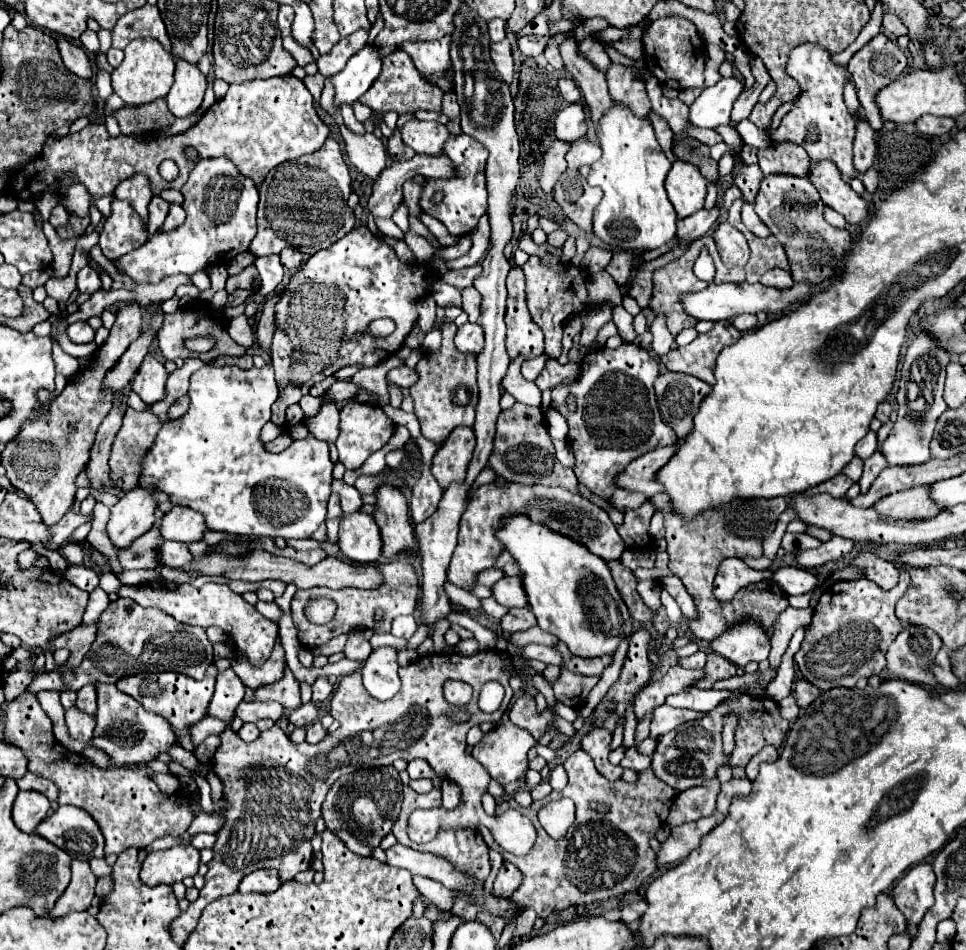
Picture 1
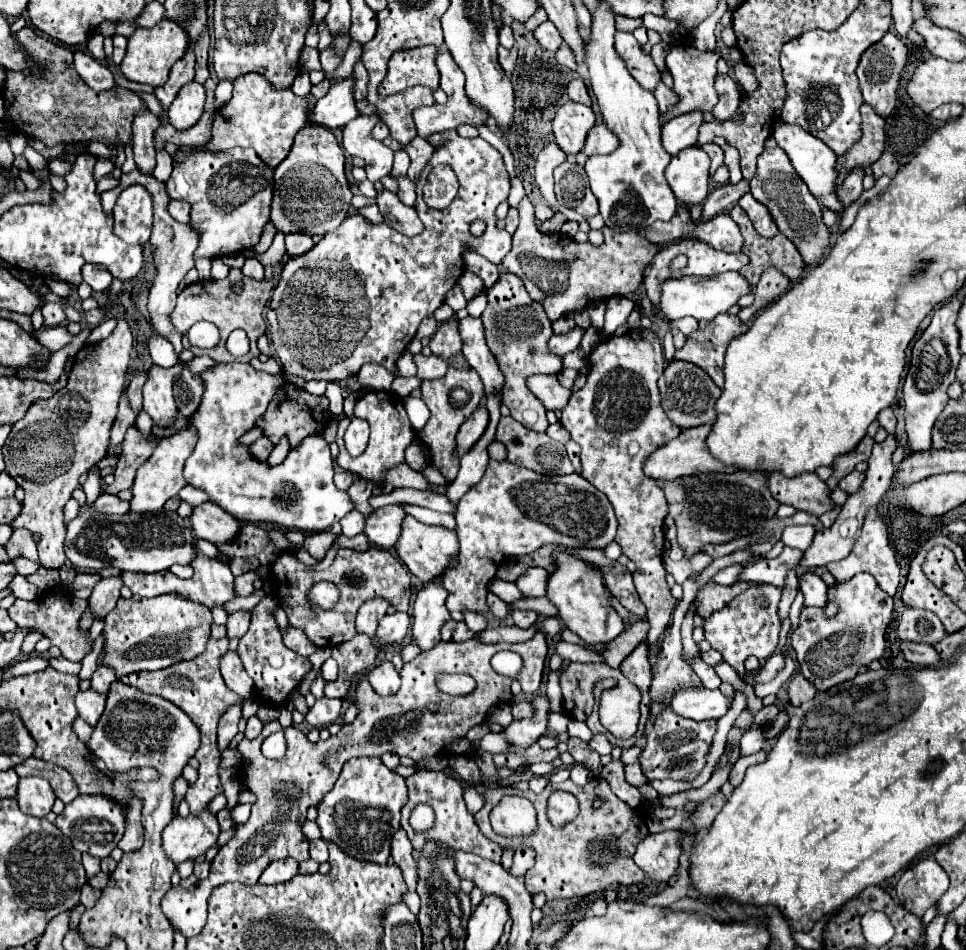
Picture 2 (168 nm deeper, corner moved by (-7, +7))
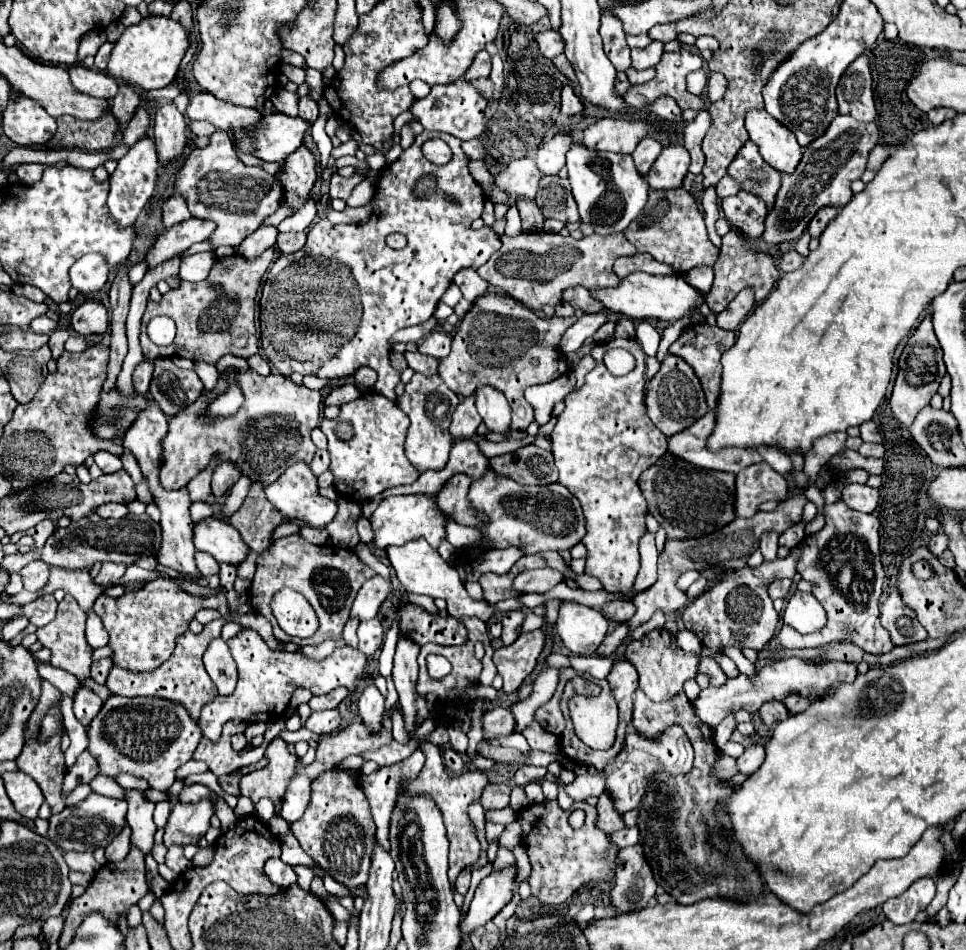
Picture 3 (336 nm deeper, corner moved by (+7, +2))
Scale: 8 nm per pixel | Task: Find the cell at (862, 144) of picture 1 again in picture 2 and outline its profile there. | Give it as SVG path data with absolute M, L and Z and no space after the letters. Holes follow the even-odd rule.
M856 167L856 169L848 171L848 175L840 187L840 201L844 201L844 205L850 205L860 197L864 175L866 175L864 167Z

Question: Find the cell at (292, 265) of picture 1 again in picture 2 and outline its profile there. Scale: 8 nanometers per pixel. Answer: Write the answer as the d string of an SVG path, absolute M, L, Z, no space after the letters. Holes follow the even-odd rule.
M290 233L286 235L286 253L290 257L300 257L304 253L308 253L314 247L314 239L304 233Z

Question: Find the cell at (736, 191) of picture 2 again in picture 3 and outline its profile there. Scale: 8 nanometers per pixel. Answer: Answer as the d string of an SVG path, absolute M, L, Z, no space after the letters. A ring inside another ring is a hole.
M724 176L720 182L718 182L718 186L716 186L716 192L718 192L718 198L722 200L722 198L726 198L726 196L732 196L732 194L738 194L740 192L740 184L732 178L732 176Z

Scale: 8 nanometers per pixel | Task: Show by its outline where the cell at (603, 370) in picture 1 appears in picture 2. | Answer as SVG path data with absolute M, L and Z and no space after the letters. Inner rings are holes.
M630 329L622 337L608 337L600 341L592 349L588 365L590 373L586 385L572 393L570 401L562 409L560 423L582 449L582 477L600 489L616 511L616 543L638 567L634 573L634 585L648 609L648 645L658 647L676 607L662 563L666 541L664 519L668 515L668 505L658 483L644 477L642 465L654 449L678 437L682 431L668 419L660 405L656 383L664 371L662 343L650 329Z

